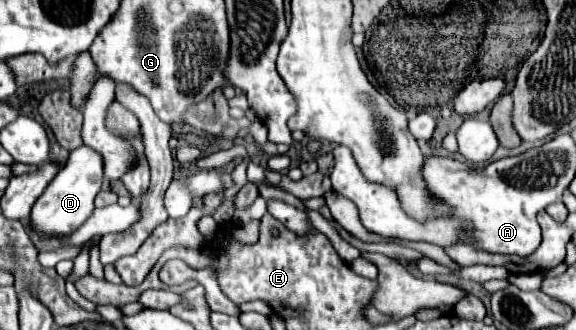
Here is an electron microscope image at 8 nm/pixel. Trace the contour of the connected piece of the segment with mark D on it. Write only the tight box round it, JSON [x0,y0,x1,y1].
[29,146,103,240]

